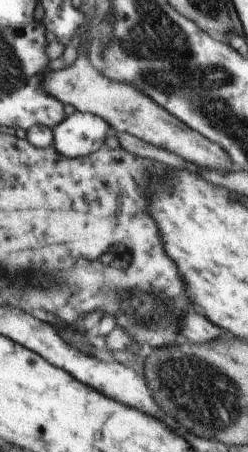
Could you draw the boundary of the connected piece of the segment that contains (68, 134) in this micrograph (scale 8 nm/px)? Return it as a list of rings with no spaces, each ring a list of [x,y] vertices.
[[[76,111],[53,129],[54,147],[69,158],[89,156],[104,147],[111,125],[101,117]]]

